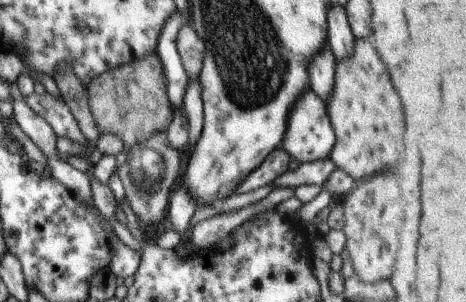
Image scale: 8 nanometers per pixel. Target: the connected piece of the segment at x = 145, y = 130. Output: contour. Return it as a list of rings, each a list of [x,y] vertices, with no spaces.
[[[156,51],[102,72],[91,79],[84,89],[98,134],[116,136],[125,148],[142,143],[155,131],[165,132],[169,126],[173,108],[166,93],[166,80]]]

